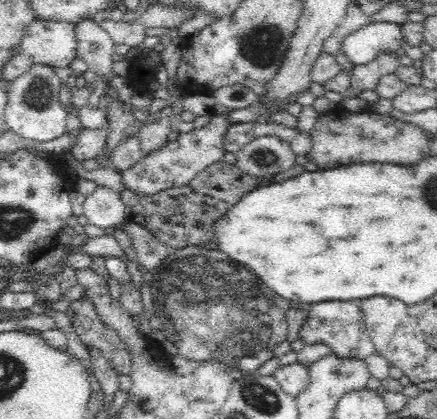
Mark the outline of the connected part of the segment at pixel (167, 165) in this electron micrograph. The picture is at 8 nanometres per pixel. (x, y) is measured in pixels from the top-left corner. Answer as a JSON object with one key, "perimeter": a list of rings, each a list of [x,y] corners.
{"perimeter":[[[213,112],[210,114],[209,125],[193,128],[190,132],[179,132],[176,140],[165,143],[157,151],[143,155],[141,159],[121,172],[123,182],[129,191],[135,195],[155,195],[168,188],[182,187],[189,184],[198,174],[201,174],[209,165],[223,160],[225,153],[223,137],[231,123],[225,117],[219,117]]]}

